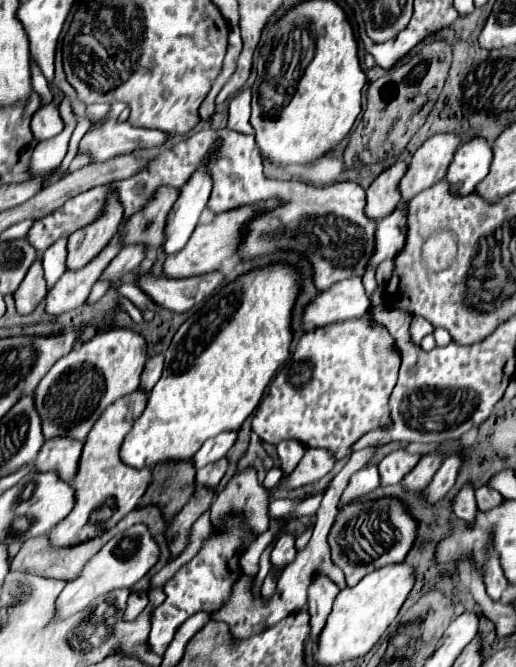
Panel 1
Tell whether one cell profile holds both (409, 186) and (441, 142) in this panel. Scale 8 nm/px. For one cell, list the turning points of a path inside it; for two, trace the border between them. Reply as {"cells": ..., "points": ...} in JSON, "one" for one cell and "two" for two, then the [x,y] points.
{"cells":"one","points":[[420,162]]}

